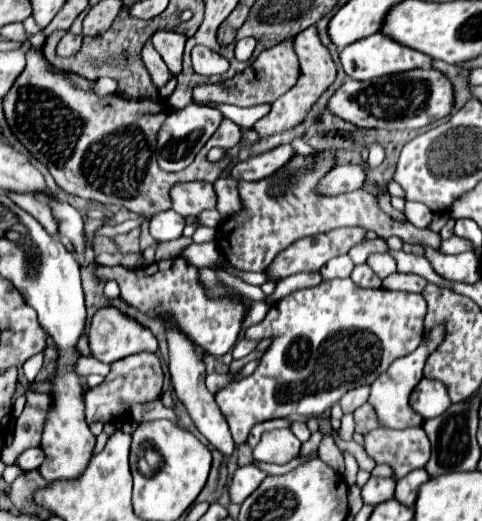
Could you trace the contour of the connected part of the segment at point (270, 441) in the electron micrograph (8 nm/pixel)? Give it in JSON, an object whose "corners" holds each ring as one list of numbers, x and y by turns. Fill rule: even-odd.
{"corners":[[273,429,261,435,261,441,253,449,253,457,259,463,285,465,295,459,301,451,301,441,293,435,291,429]]}

